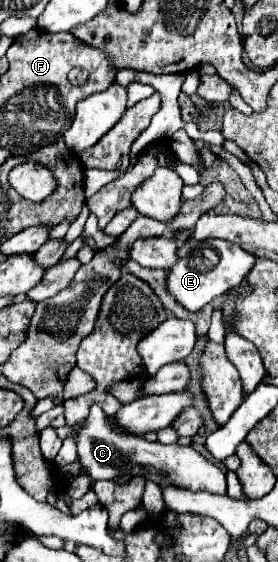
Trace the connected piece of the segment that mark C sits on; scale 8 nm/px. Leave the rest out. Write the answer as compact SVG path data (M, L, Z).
M92 404L90 416L84 426L80 428L68 428L62 426L56 428L56 434L60 438L68 438L72 432L76 432L76 446L78 446L78 458L82 462L82 468L88 470L92 480L112 480L116 472L130 470L136 476L146 476L148 480L160 484L184 484L184 488L192 490L206 490L206 492L226 492L226 480L224 472L208 462L202 454L198 454L192 446L178 446L178 444L158 444L148 442L144 436L128 436L126 432L120 432L110 418L104 414L104 410L98 404Z

